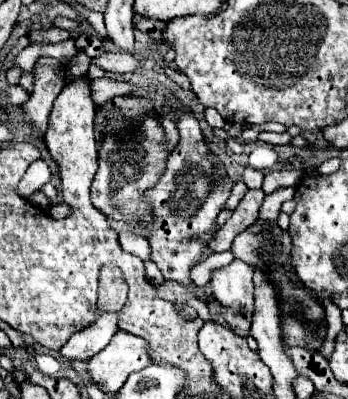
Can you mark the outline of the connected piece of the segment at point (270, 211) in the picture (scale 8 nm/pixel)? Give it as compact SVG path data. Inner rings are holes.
M279 188L277 192L273 194L267 194L265 196L265 202L261 206L261 212L259 212L259 220L265 220L265 222L271 222L275 224L277 218L279 218L279 212L281 212L281 204L285 200L291 200L295 194L295 188Z

